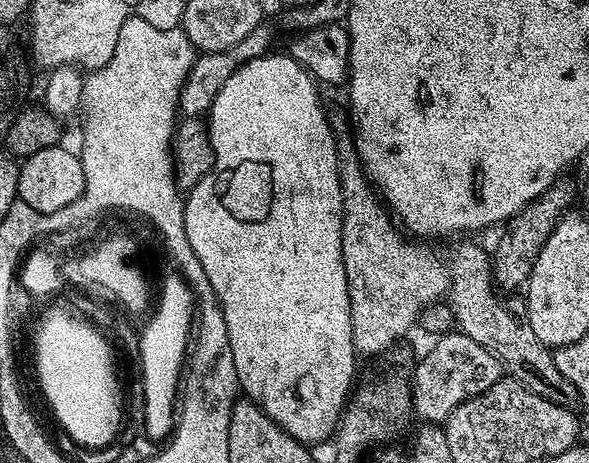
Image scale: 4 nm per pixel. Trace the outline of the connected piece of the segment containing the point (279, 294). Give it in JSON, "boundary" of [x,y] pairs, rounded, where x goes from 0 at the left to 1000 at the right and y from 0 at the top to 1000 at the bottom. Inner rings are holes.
{"boundary":[[[455,112],[448,121],[421,130],[421,138],[396,151],[380,190],[367,199],[353,240],[363,363],[321,413],[312,436],[312,492],[319,501],[319,527],[326,527],[326,544],[333,544],[333,562],[340,562],[340,579],[346,579],[353,613],[360,613],[360,631],[368,639],[380,674],[380,708],[387,708],[387,743],[394,743],[394,778],[401,778],[401,812],[409,849],[423,866],[435,870],[441,886],[504,955],[528,959],[526,955],[547,955],[559,937],[562,944],[569,935],[591,853],[603,832],[604,758],[598,726],[591,605],[581,551],[581,408],[574,378],[574,300],[567,294],[567,279],[560,274],[557,238],[547,231],[547,212],[540,205],[543,186],[533,162],[492,123],[491,114],[465,114]]]}

